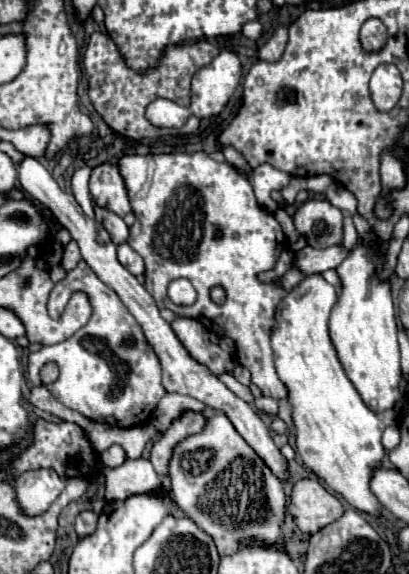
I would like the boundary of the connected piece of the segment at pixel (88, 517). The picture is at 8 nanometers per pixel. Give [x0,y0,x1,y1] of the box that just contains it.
[74,510,98,538]

